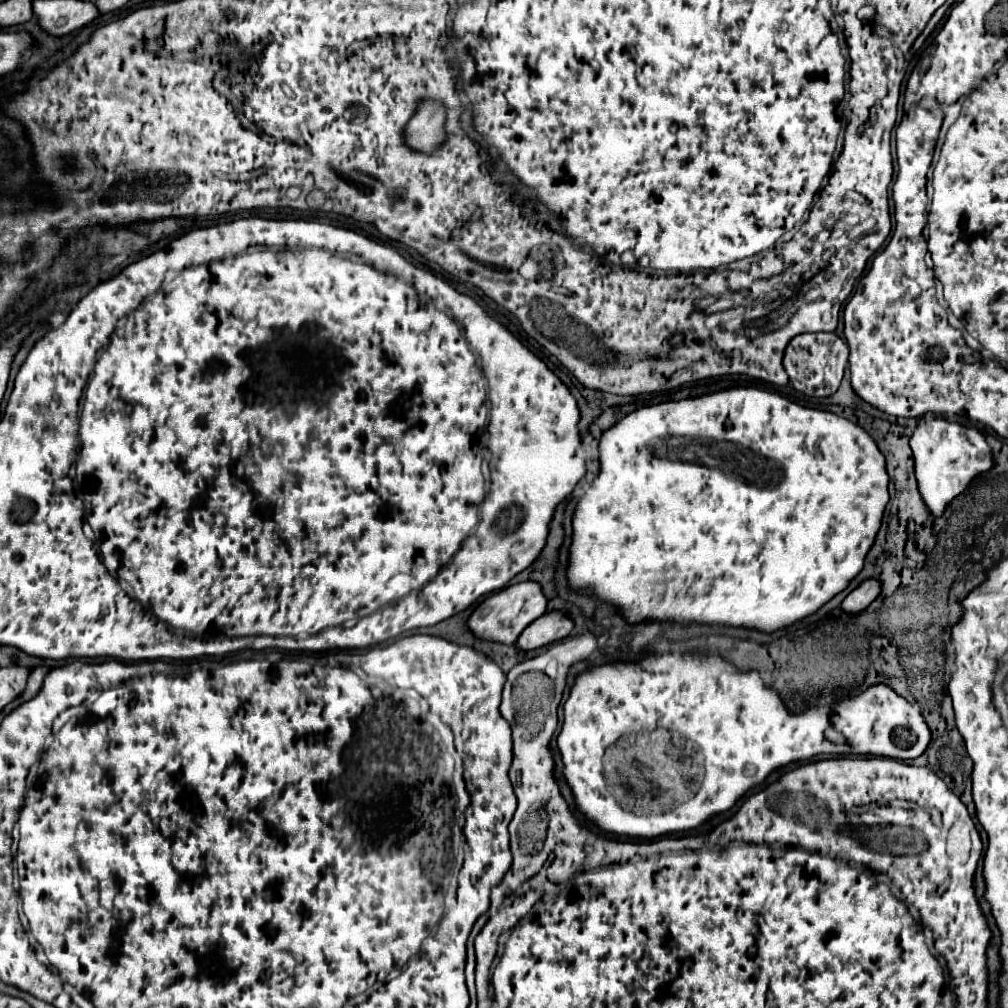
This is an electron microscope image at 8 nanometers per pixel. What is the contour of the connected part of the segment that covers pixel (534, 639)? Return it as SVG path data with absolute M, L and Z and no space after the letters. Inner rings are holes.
M558 611L546 613L542 617L538 617L534 623L530 623L522 631L522 635L516 641L516 647L520 651L540 649L544 645L550 645L550 643L566 639L570 635L572 627L574 627L574 623L564 613L558 613Z

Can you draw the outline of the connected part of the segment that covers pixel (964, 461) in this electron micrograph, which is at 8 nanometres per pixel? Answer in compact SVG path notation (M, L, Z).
M943 415L922 419L910 437L910 447L914 451L918 491L932 517L942 517L952 499L962 495L978 475L994 467L992 449L984 435L974 427L964 427Z

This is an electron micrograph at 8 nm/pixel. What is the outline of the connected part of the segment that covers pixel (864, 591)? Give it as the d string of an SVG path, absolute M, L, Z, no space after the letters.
M868 579L864 581L858 589L854 589L840 605L840 609L844 613L850 613L850 615L860 615L862 611L868 609L868 605L880 595L880 583L876 579Z

